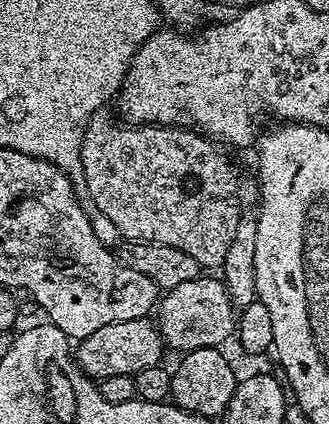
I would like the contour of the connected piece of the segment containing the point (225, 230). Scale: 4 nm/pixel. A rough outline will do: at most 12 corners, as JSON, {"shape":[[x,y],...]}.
{"shape":[[88,121],[91,205],[121,239],[220,268],[231,164],[195,130]]}

